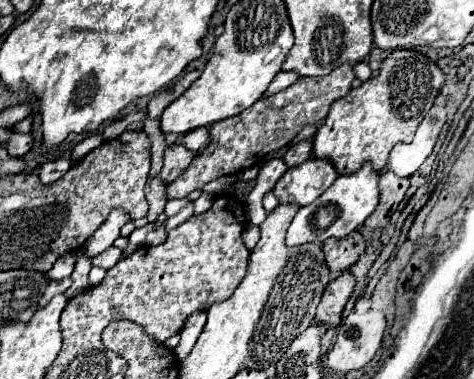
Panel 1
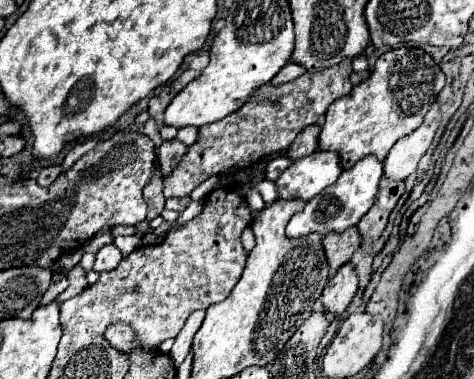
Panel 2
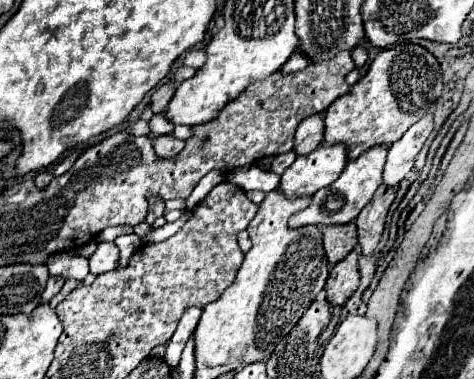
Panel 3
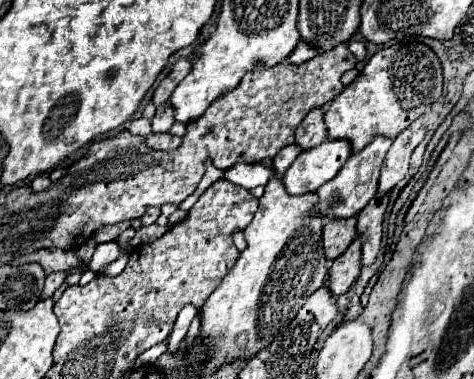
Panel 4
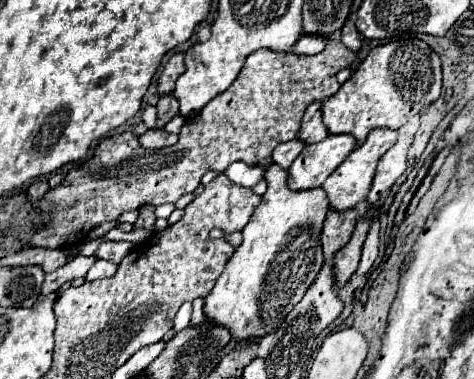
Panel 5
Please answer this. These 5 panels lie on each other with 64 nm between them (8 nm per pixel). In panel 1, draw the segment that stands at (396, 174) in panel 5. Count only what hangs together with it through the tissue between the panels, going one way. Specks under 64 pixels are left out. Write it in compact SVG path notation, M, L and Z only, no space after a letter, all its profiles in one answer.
M440 94L430 112L424 116L424 122L418 126L414 140L410 144L398 144L390 152L388 170L396 172L398 176L412 176L422 166L422 162L432 154L444 122L446 122L446 98Z

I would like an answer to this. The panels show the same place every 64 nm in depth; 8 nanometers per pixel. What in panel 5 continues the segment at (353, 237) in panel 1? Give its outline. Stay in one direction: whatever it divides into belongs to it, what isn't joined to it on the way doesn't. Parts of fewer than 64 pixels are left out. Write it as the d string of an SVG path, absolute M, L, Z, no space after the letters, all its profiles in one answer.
M328 212L322 228L322 248L324 258L332 260L334 254L350 240L354 226L358 220L358 212Z

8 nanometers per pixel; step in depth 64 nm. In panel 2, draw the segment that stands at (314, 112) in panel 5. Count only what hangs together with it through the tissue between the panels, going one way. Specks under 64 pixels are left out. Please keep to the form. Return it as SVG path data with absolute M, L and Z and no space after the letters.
M318 126L304 128L304 132L300 132L298 138L292 142L292 146L288 148L286 156L294 162L294 160L300 160L300 158L310 156L312 152L316 152L316 148L318 148L318 134L320 134Z

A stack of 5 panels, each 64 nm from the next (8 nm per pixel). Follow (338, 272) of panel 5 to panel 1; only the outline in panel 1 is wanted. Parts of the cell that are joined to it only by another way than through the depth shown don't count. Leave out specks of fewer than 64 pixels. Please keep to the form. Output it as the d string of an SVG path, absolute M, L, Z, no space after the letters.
M342 272L336 280L332 280L328 284L328 288L324 290L324 296L318 304L316 318L314 318L320 326L336 328L340 324L344 304L348 302L348 298L354 290L354 284L356 284L356 280L350 272Z

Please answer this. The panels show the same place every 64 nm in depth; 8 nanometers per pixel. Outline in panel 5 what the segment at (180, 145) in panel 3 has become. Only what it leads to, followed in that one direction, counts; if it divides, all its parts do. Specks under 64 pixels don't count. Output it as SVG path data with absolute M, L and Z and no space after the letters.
M148 130L140 136L140 144L144 148L166 148L178 142L176 134L168 134L166 130Z

